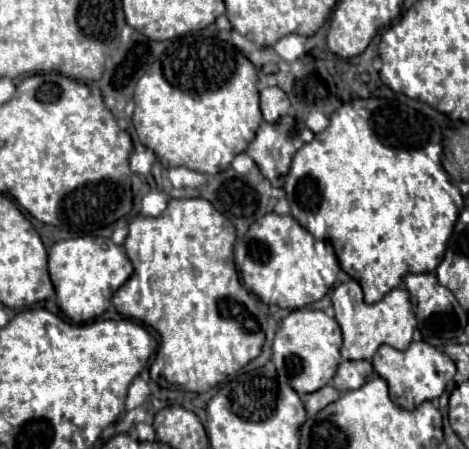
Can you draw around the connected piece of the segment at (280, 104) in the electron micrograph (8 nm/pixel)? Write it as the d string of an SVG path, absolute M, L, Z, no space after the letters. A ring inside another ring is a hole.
M262 88L260 90L260 110L266 122L278 122L290 110L290 100L280 88Z

